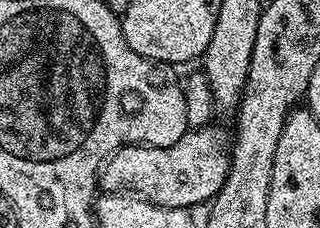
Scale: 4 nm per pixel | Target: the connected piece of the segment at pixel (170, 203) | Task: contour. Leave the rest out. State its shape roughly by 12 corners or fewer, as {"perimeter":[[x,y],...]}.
{"perimeter":[[221,129],[166,149],[125,145],[101,167],[102,194],[192,210],[229,175]]}

